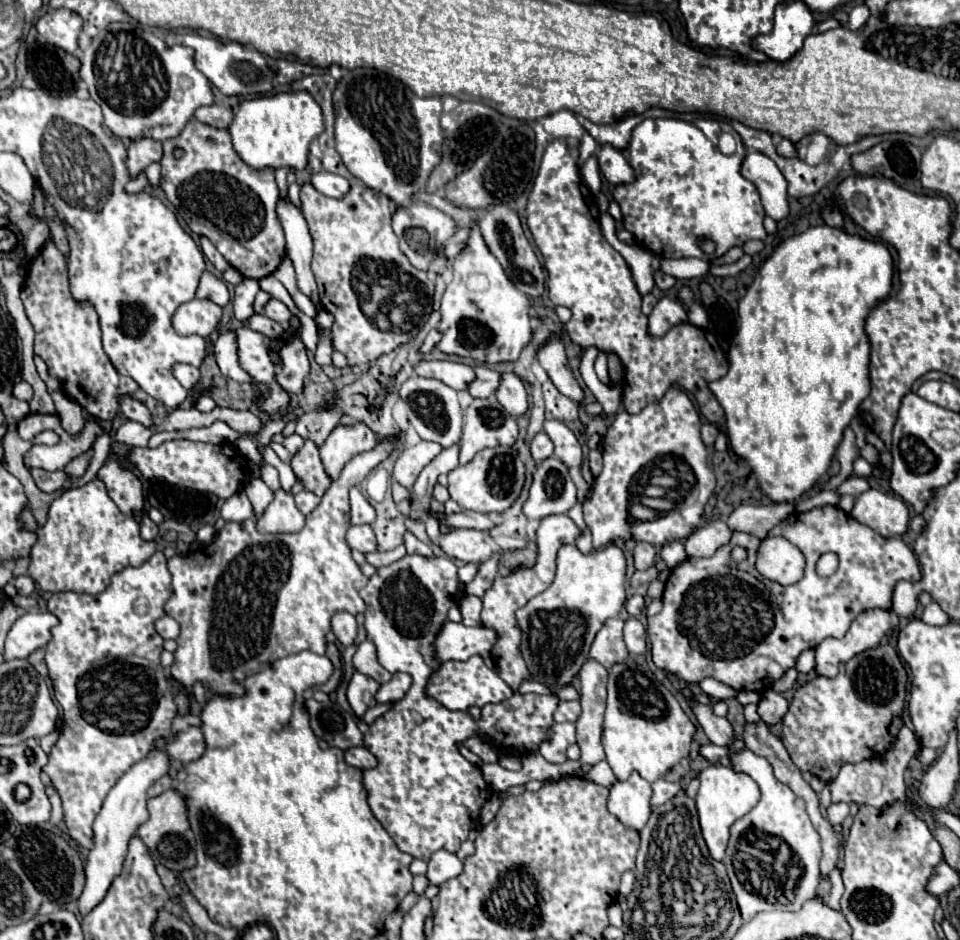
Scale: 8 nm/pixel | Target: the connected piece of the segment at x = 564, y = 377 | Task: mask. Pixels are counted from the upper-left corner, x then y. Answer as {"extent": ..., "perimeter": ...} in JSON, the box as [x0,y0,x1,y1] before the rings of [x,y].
{"extent":[536,334,584,402],"perimeter":[[[552,334],[548,342],[544,342],[538,352],[536,352],[536,360],[540,362],[540,366],[548,372],[550,380],[554,382],[554,386],[568,398],[572,398],[574,402],[584,398],[582,388],[578,386],[578,382],[574,380],[570,366],[568,366],[568,358],[564,352],[564,344],[560,340],[560,336]]]}

